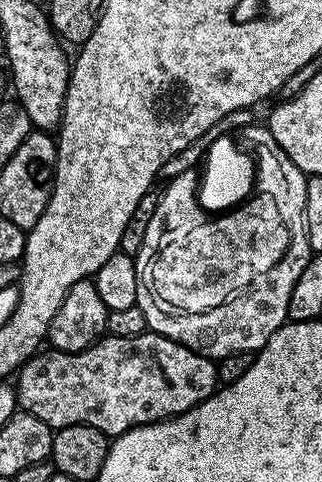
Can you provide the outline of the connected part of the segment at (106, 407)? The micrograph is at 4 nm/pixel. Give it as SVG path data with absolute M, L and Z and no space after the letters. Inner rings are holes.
M150 330L137 338L117 338L104 335L91 347L80 352L47 350L36 354L17 373L17 404L22 411L31 412L52 430L74 424L88 424L109 438L125 434L142 424L158 424L169 416L180 416L217 391L217 364L212 357L202 356L184 344L173 342Z

